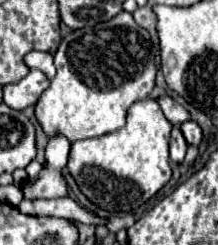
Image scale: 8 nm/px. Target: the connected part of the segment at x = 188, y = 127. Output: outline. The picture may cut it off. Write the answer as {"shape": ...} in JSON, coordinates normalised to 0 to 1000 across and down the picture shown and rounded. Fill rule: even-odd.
{"shape":[[[890,494],[835,502],[835,543],[844,543],[862,592],[890,592],[890,600],[917,592],[917,576],[927,576],[927,527],[917,527],[908,502],[890,502]]]}

